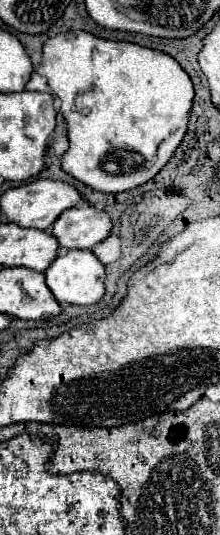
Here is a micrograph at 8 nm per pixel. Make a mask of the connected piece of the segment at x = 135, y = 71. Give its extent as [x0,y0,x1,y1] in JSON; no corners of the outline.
[37,31,195,193]

